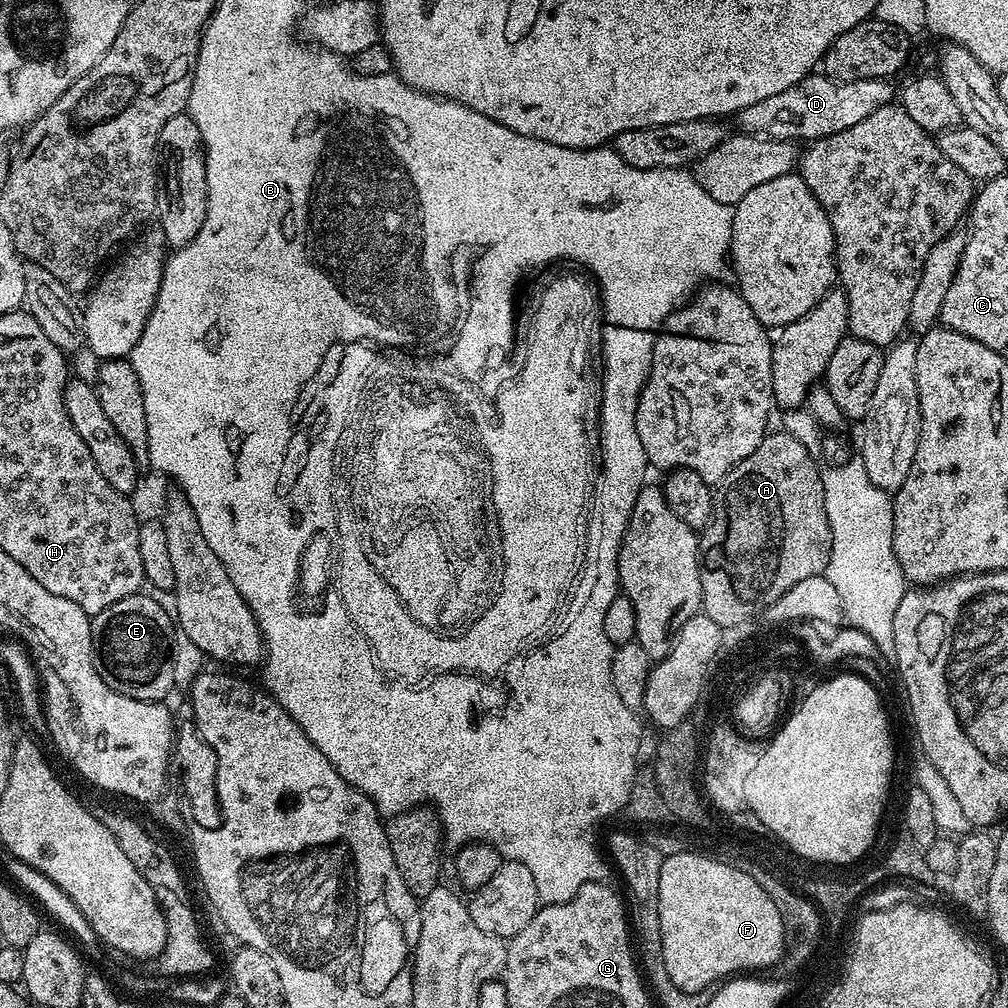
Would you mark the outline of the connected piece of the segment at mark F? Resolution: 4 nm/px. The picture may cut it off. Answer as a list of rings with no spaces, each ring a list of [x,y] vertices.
[[[696,850],[665,855],[658,878],[658,922],[664,931],[664,956],[668,956],[666,969],[668,972],[672,972],[672,980],[676,980],[676,984],[680,984],[680,988],[704,988],[704,984],[708,984],[708,980],[716,980],[716,976],[724,976],[724,972],[732,972],[732,968],[756,968],[756,964],[772,964],[772,960],[776,960],[780,956],[780,949],[786,945],[785,919],[779,913],[778,907],[771,901],[770,894],[766,894],[762,886],[749,874],[742,874],[734,866]]]

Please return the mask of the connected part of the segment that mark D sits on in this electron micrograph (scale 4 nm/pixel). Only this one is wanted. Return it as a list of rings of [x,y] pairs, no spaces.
[[[813,74],[808,76],[805,80],[799,80],[797,84],[794,86],[790,86],[790,90],[782,90],[782,94],[774,94],[774,98],[766,98],[762,102],[754,102],[754,106],[746,106],[745,108],[738,113],[738,120],[740,120],[740,124],[745,133],[748,134],[763,134],[765,136],[769,136],[771,140],[790,140],[793,142],[801,142],[800,140],[804,140],[803,142],[811,142],[814,140],[821,140],[823,136],[833,136],[834,134],[838,134],[842,130],[850,130],[850,126],[854,126],[858,122],[862,122],[862,118],[866,118],[870,114],[874,114],[874,110],[878,110],[882,106],[886,106],[887,104],[893,103],[894,100],[894,92],[892,96],[892,84],[893,81],[891,79],[886,80],[845,80],[843,82],[837,82],[827,75],[824,74]]]

